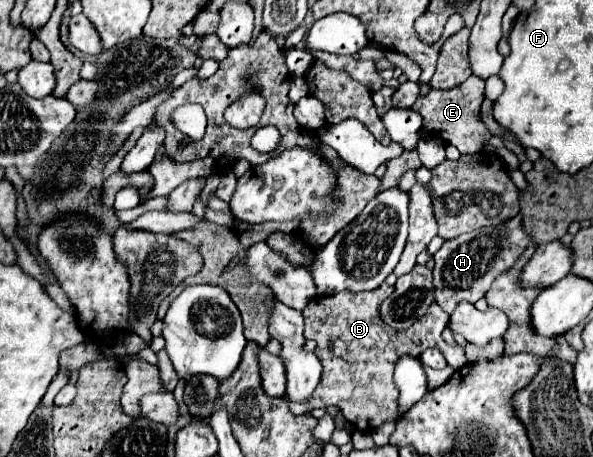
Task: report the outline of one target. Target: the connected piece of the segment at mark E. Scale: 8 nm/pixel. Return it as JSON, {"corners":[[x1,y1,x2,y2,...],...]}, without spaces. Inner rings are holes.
{"corners":[[471,75,459,87,453,87,447,91,431,89,427,97,419,97,413,107,417,107,417,111,423,115,423,129,427,133,439,135,445,143,455,145,461,153,479,153,483,143,491,139,491,133,479,115,483,99,485,99,485,81]]}

